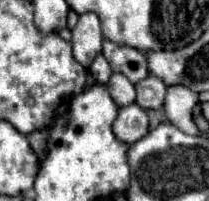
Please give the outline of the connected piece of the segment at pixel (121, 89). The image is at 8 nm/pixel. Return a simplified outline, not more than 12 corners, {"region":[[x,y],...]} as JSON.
{"region":[[113,73],[107,89],[119,107],[135,103],[135,87]]}

